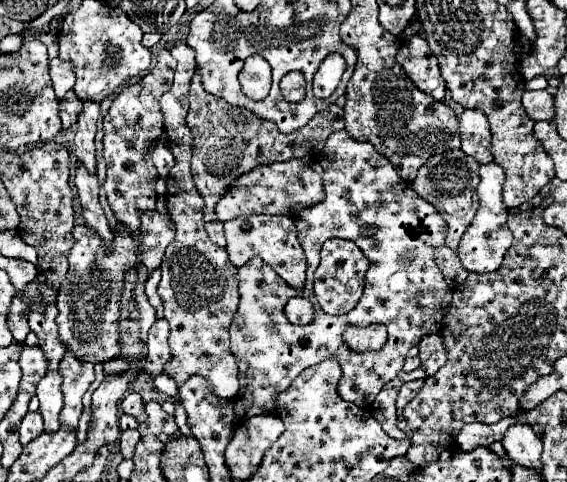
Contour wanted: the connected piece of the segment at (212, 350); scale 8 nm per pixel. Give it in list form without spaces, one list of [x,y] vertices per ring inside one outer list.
[[[174,45],[170,49],[174,59],[178,61],[172,89],[162,95],[160,111],[164,115],[164,129],[168,133],[168,145],[176,157],[176,165],[172,167],[166,185],[166,209],[176,223],[176,237],[168,245],[164,261],[160,265],[162,279],[158,283],[158,295],[164,303],[164,319],[170,323],[170,353],[172,361],[164,365],[164,373],[172,377],[176,383],[184,383],[192,375],[202,375],[214,385],[214,393],[222,399],[232,399],[238,393],[238,367],[230,351],[228,327],[238,309],[238,289],[230,279],[236,273],[236,267],[228,261],[226,249],[214,245],[204,229],[202,209],[204,199],[200,197],[192,173],[190,173],[190,157],[192,157],[192,133],[186,125],[188,113],[188,89],[192,75],[196,71],[196,57],[192,47]]]

